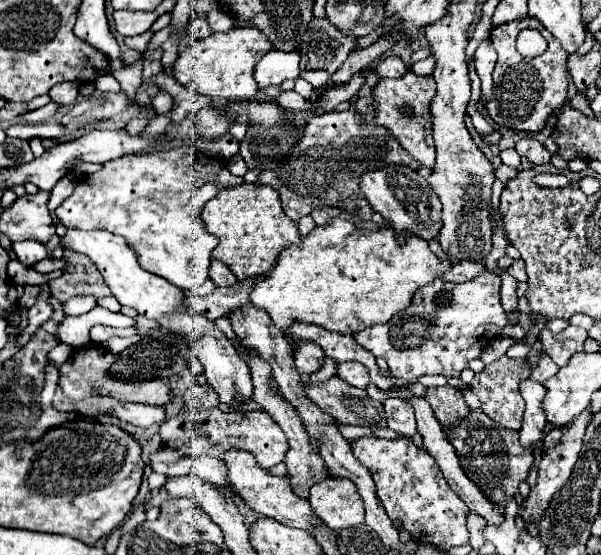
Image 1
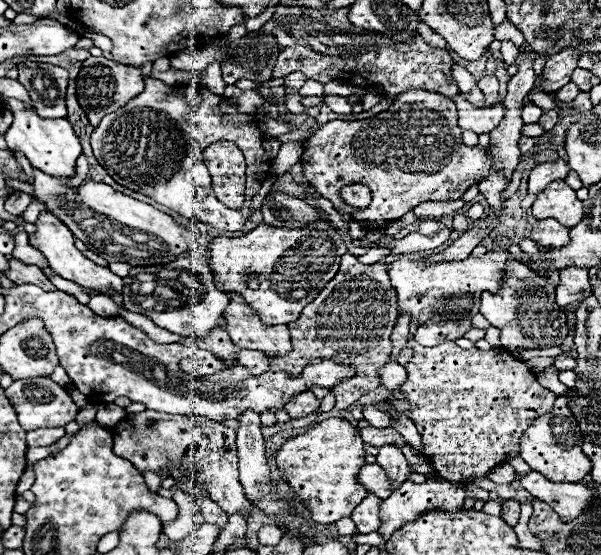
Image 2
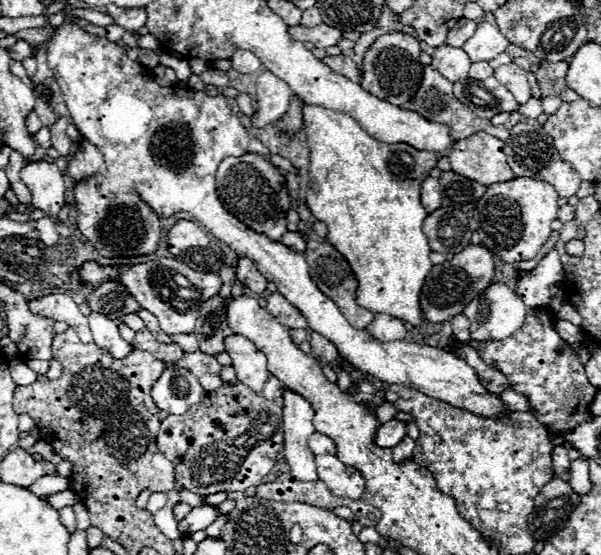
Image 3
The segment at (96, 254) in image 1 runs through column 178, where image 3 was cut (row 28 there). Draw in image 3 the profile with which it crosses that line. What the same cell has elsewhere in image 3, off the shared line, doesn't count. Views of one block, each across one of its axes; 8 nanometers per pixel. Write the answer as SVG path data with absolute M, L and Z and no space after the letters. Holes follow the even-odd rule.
M318 24L314 28L306 26L288 26L290 36L298 42L312 42L316 48L328 48L336 46L336 42L342 38L342 32L336 28L330 28L326 24Z

